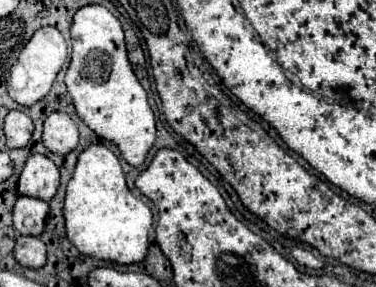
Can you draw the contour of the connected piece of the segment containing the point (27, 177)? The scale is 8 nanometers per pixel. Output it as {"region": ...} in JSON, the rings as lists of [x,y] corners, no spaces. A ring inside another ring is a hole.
{"region":[[[39,153],[29,155],[17,183],[19,195],[37,197],[43,201],[51,201],[55,197],[55,191],[59,189],[59,169],[57,165]]]}

